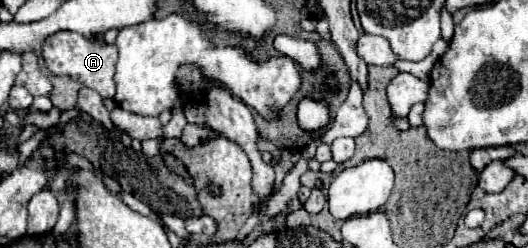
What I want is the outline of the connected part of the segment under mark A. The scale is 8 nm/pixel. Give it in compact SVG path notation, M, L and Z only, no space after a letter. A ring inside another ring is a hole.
M56 32L48 36L42 44L42 58L46 68L56 76L70 76L78 82L82 82L86 88L96 90L104 98L114 98L116 84L114 84L114 70L118 60L118 48L114 44L106 44L100 34L94 34L90 38L78 34L78 32Z

